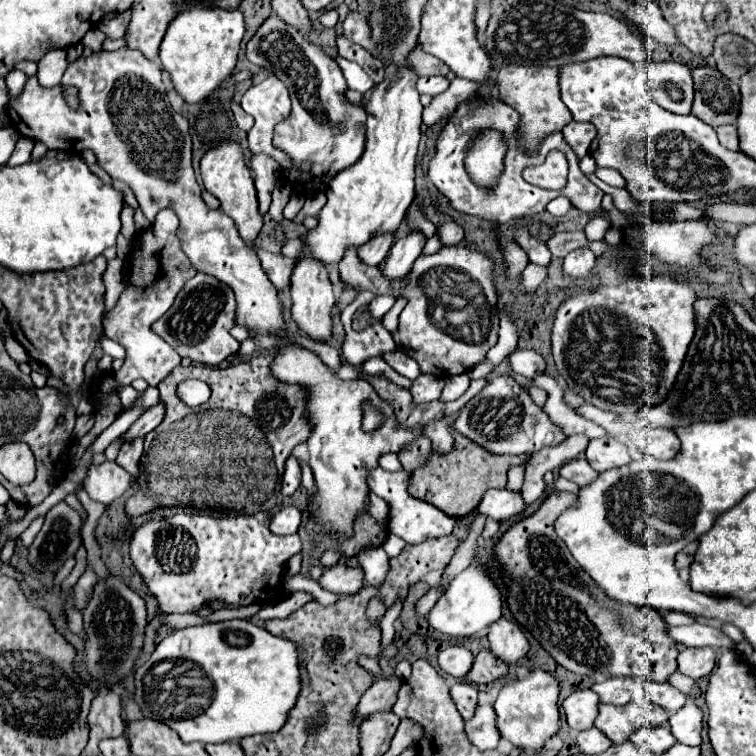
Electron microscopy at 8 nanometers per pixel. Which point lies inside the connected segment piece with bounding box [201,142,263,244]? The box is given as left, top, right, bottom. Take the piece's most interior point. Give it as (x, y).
(226, 175)

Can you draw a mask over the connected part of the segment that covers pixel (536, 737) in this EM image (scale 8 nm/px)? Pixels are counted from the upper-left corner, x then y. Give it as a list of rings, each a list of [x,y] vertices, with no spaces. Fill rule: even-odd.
[[[535,668],[525,678],[517,678],[507,682],[497,696],[495,712],[497,726],[503,738],[507,738],[513,746],[523,750],[539,750],[545,740],[559,732],[559,682],[549,672]]]

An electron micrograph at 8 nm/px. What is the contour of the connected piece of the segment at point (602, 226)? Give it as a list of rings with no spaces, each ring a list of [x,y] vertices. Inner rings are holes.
[[[595,217],[589,221],[584,228],[587,240],[593,242],[593,240],[603,240],[604,235],[609,228],[609,223],[601,217]]]

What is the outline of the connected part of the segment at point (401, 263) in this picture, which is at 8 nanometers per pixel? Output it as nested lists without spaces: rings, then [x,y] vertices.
[[[409,232],[401,240],[397,240],[393,244],[393,248],[389,250],[389,258],[381,270],[383,276],[387,280],[391,280],[391,278],[401,278],[401,276],[409,274],[413,262],[421,256],[425,240],[427,238],[423,238],[423,234],[419,234],[419,232]]]

